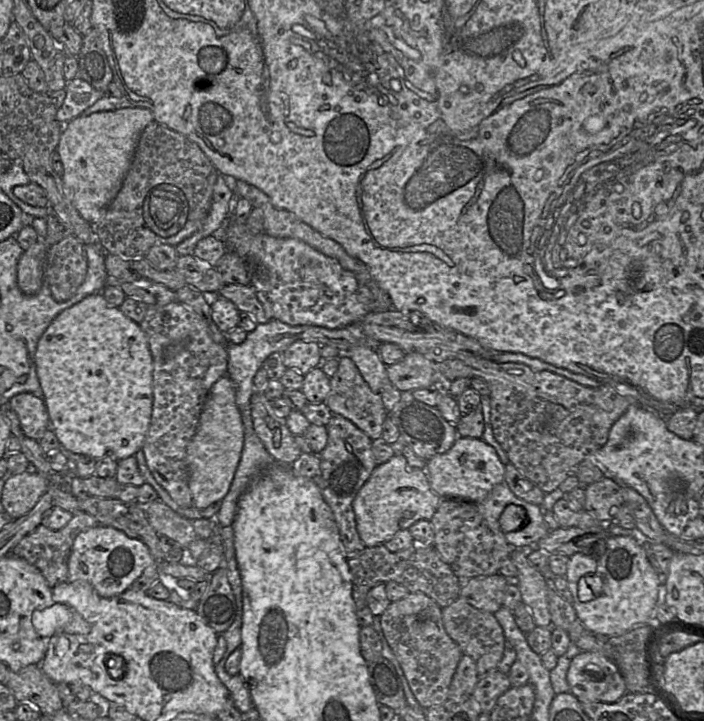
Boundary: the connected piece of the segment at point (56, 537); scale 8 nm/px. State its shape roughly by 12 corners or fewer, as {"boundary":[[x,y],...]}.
{"boundary":[[85,511],[59,530],[41,524],[11,554],[36,566],[53,589],[68,581],[75,538],[98,525]]}

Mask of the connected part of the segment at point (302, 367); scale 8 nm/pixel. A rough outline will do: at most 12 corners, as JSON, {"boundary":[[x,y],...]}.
{"boundary":[[297,340],[282,353],[286,368],[305,375],[321,366],[316,342]]}

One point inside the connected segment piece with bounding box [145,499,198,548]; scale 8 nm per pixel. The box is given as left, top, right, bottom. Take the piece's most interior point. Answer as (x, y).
(166, 522)

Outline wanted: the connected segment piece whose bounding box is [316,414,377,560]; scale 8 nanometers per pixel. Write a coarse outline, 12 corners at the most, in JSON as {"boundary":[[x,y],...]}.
{"boundary":[[333,415],[318,486],[348,560],[366,547],[352,503],[377,466],[373,440]]}

